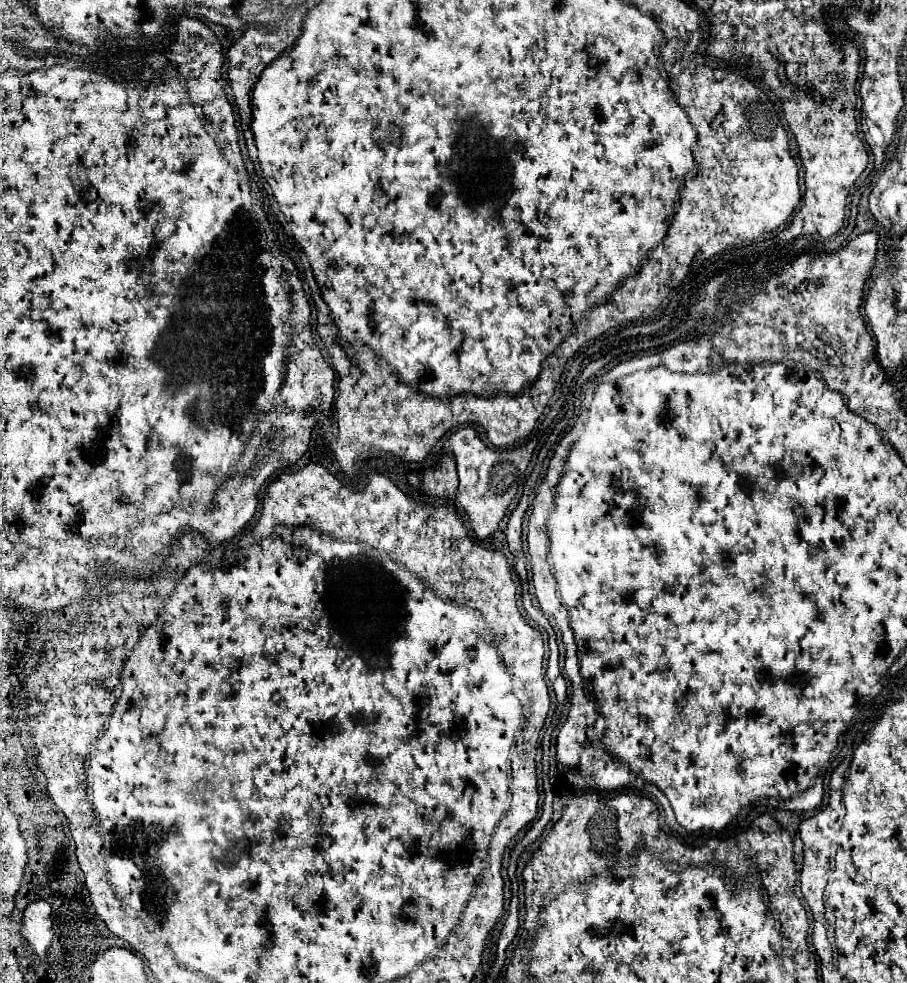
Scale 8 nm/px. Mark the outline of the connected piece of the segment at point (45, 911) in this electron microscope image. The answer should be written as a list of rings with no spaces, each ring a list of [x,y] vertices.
[[[44,900],[30,902],[22,916],[22,936],[28,940],[32,954],[44,958],[50,942],[52,942],[52,918],[50,904]]]

